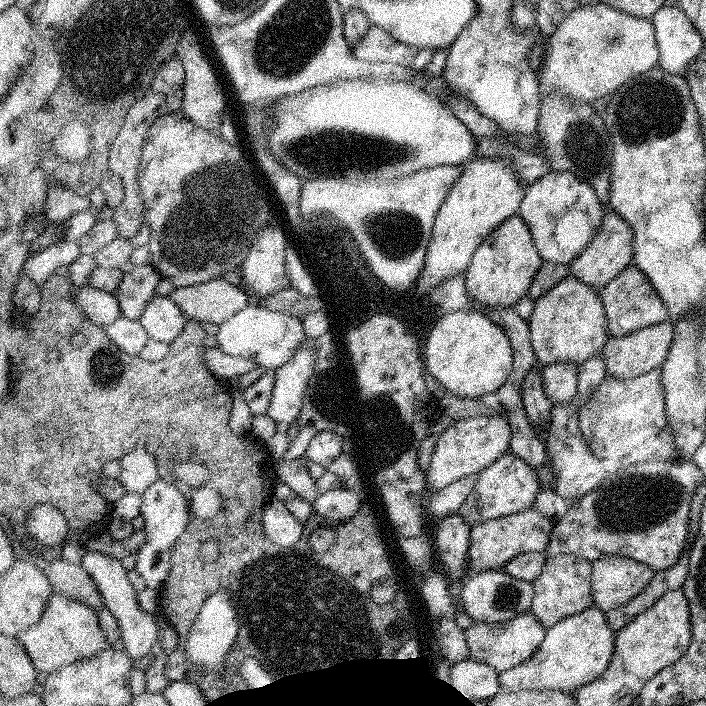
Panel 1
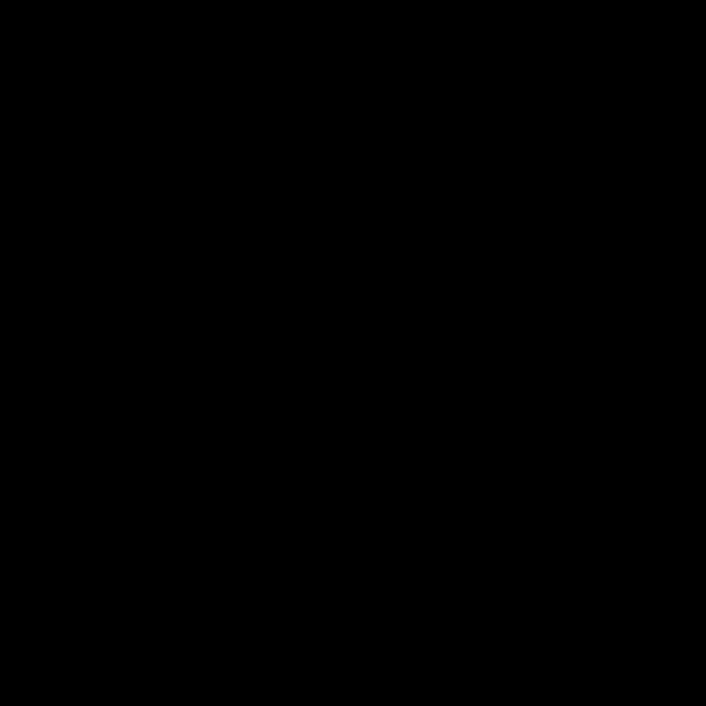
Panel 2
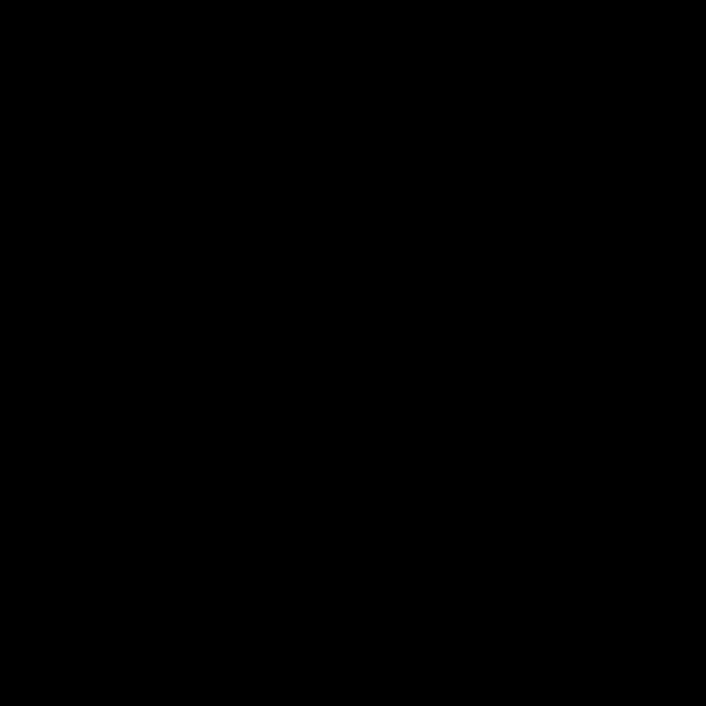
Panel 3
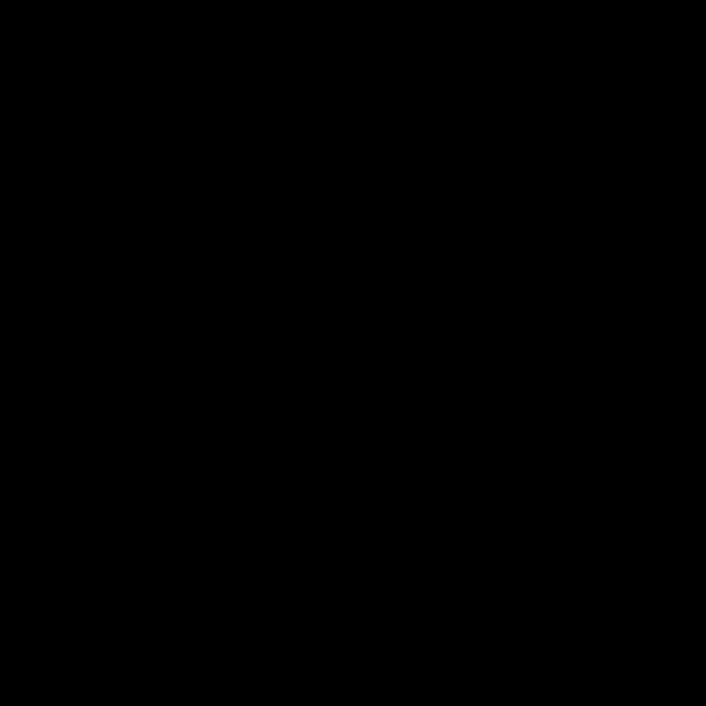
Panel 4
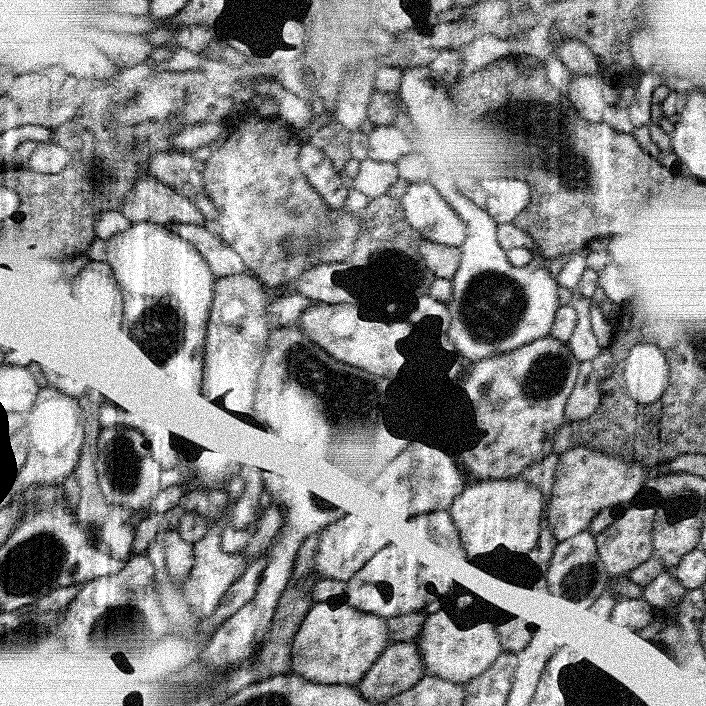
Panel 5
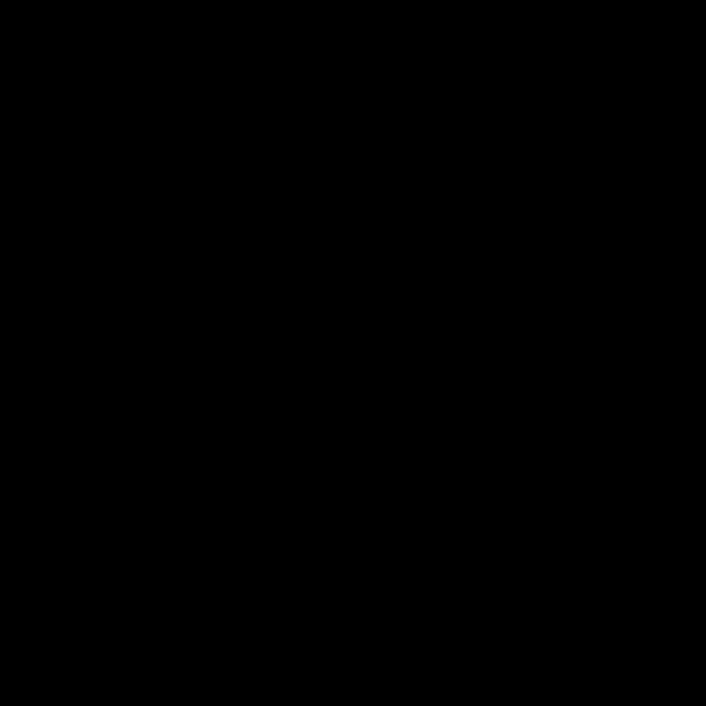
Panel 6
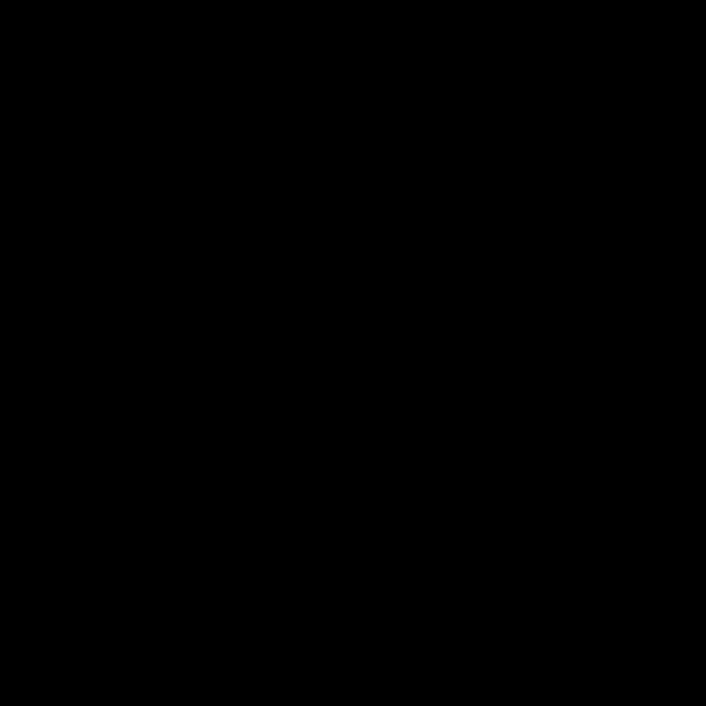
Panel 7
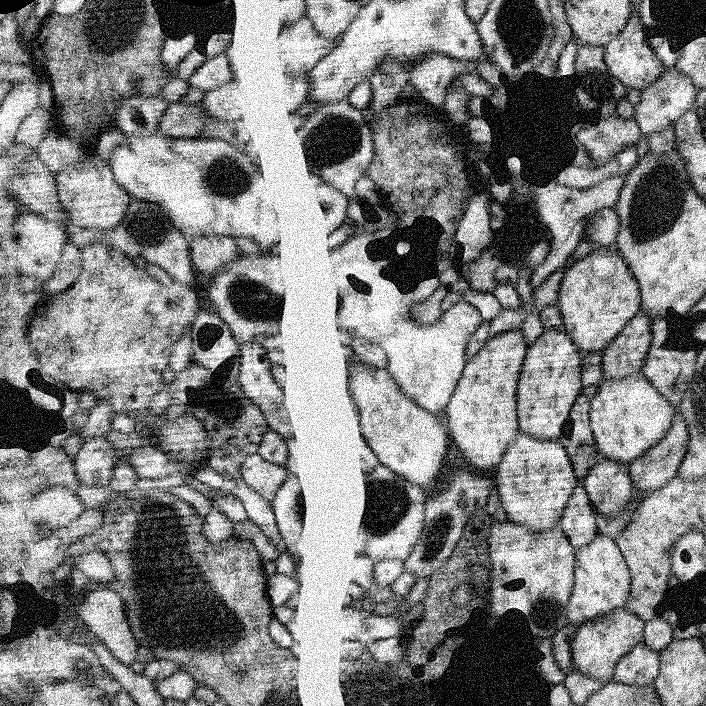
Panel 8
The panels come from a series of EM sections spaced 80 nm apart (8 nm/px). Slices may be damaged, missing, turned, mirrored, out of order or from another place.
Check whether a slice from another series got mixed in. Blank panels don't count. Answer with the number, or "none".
none

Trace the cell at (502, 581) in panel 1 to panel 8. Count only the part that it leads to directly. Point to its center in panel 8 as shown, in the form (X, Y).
(642, 667)

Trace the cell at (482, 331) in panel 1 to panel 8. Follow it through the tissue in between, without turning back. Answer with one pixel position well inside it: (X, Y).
(533, 483)

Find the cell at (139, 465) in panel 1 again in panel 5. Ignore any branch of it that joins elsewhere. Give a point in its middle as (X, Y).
(587, 95)

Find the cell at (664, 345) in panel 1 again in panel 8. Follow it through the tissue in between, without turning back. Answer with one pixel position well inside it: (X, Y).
(654, 470)

